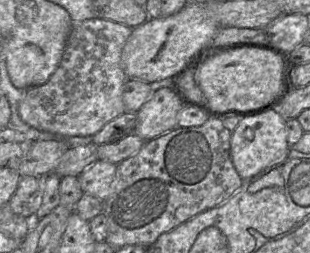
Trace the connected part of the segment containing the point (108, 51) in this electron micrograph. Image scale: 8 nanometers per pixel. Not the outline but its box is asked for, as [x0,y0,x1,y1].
[18,18,132,138]

